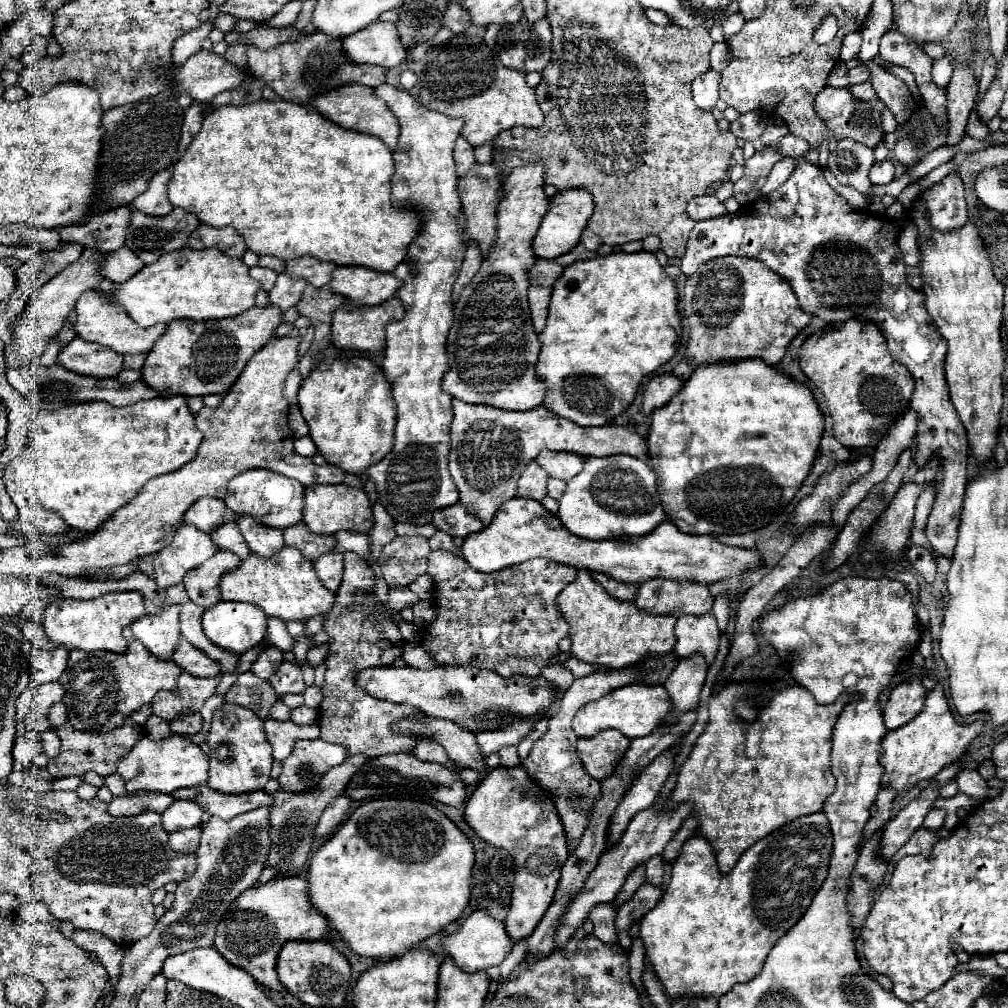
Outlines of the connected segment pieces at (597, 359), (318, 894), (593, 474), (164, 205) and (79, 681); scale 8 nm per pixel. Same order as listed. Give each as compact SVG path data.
M612 252L592 260L576 260L566 266L552 286L548 322L538 336L540 356L536 376L546 384L544 406L556 416L580 426L604 426L612 422L614 416L632 404L640 380L674 356L678 330L670 324L670 318L676 320L676 304L676 284L652 252Z
M410 798L364 802L310 856L308 900L356 954L392 958L454 922L470 900L472 842L432 804Z
M626 454L584 458L582 472L568 482L560 498L558 518L572 534L588 540L638 538L668 520L656 492L656 474L644 460Z
M166 168L166 170L160 170L152 180L150 180L150 186L144 194L136 196L132 206L144 214L150 214L150 216L166 216L170 210L172 210L172 204L166 196L166 184L170 180L170 170L172 168Z
M136 640L124 654L104 650L88 654L74 648L74 652L70 652L70 664L60 676L60 684L66 688L64 704L74 728L84 732L110 732L118 728L130 712L138 710L142 704L150 704L158 690L172 690L180 674L178 664L172 660L154 660Z

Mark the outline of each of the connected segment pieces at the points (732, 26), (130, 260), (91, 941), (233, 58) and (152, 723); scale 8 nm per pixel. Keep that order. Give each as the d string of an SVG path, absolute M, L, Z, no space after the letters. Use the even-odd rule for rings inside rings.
M740 12L734 14L734 16L728 16L728 18L724 20L724 24L722 24L722 28L724 28L724 36L730 38L734 32L738 32L738 30L742 28L742 24L744 24L744 16L742 16Z
M124 246L118 252L110 252L106 256L100 274L112 282L124 282L142 268L144 268L142 260L138 260L138 256L134 256L134 252L130 252L130 248Z
M74 932L72 940L84 950L92 950L102 960L104 968L108 970L110 986L114 991L118 985L118 978L120 978L120 964L122 956L124 956L124 950L118 944L114 944L110 938L102 936L102 934Z
M244 42L232 44L232 46L228 46L224 58L230 60L234 66L242 68L242 66L246 66L246 62L248 62L248 58L246 58L246 50L248 50L248 44L244 44Z
M150 716L150 720L146 720L146 726L144 726L144 732L148 738L164 738L164 736L170 736L170 728L168 728L168 722L160 716Z

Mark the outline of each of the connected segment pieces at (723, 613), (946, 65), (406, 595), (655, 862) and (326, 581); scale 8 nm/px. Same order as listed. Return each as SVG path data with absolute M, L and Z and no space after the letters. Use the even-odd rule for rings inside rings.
M718 594L714 598L714 608L712 608L716 620L718 620L718 628L722 632L726 632L726 626L730 622L730 614L728 614L728 594Z
M942 58L942 60L936 60L934 62L934 68L932 68L932 76L934 76L934 82L942 88L948 86L950 82L950 76L952 76L952 62L948 58Z
M388 588L388 606L392 610L412 606L414 602L418 602L418 596L410 592L410 588Z
M654 856L646 862L646 882L652 886L660 886L662 882L662 856Z
M328 552L326 556L320 556L314 562L314 568L316 568L316 574L322 580L322 584L330 592L336 592L340 582L342 582L342 570L344 570L342 556L338 552Z

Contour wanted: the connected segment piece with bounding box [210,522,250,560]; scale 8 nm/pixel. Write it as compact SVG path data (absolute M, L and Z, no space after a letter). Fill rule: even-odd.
M236 522L222 524L222 528L216 528L214 532L210 532L210 538L214 540L214 544L220 550L234 552L240 560L244 560L250 554L250 548L246 548L246 540L242 540L242 534L240 534Z

